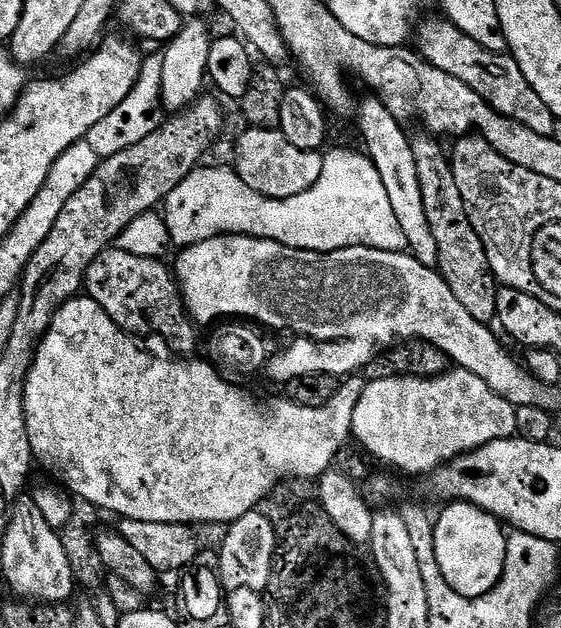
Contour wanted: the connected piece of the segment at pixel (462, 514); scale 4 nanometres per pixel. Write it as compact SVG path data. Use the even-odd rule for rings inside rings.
M450 502L445 507L433 525L432 555L448 586L456 594L480 599L502 581L506 570L507 529L502 521L474 504Z

